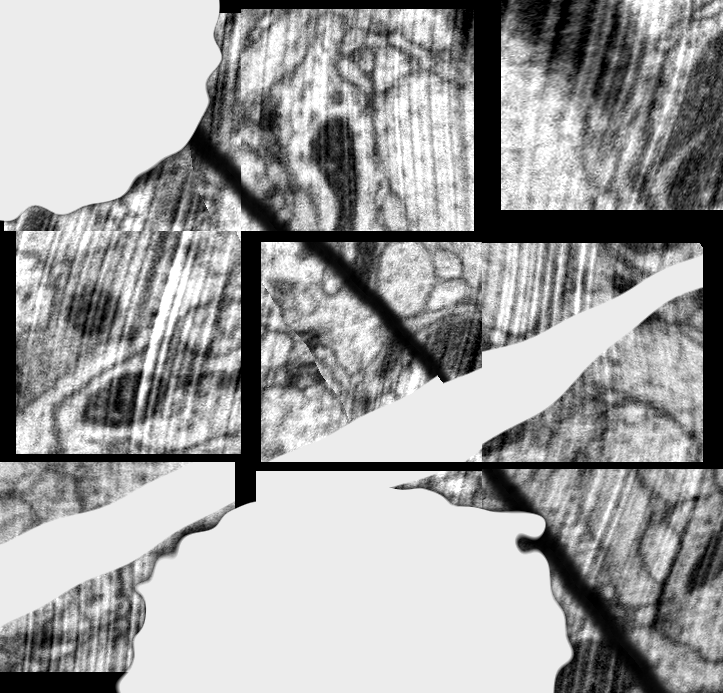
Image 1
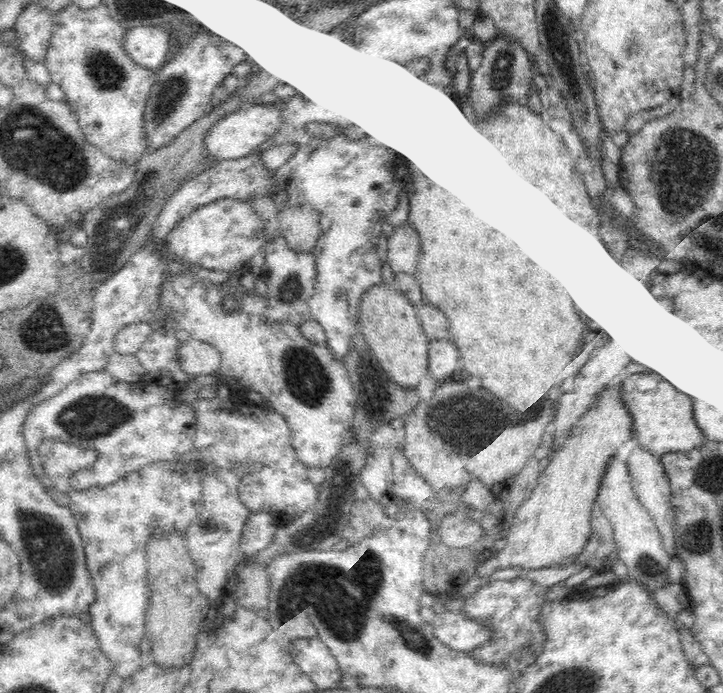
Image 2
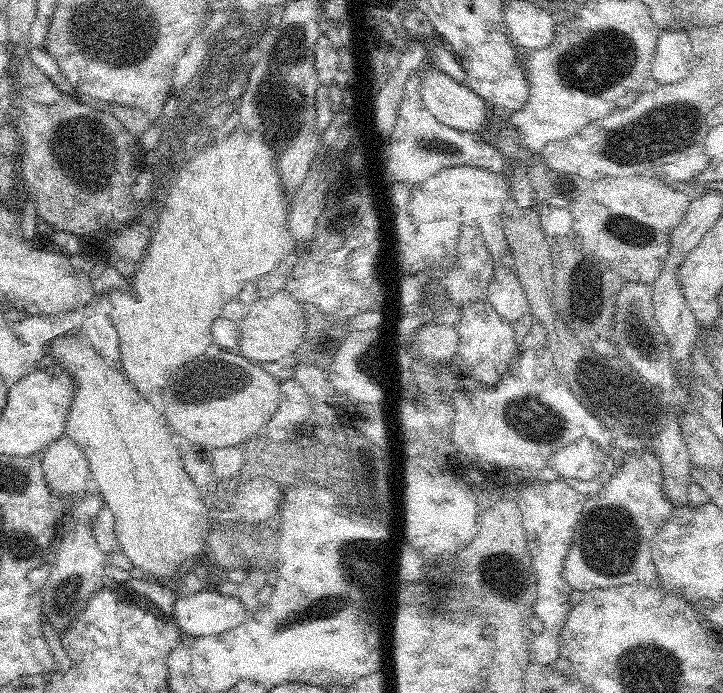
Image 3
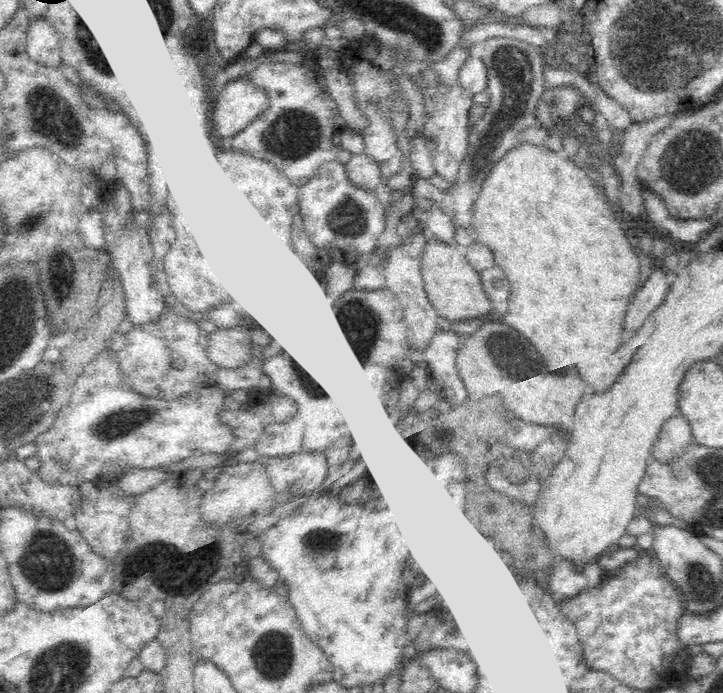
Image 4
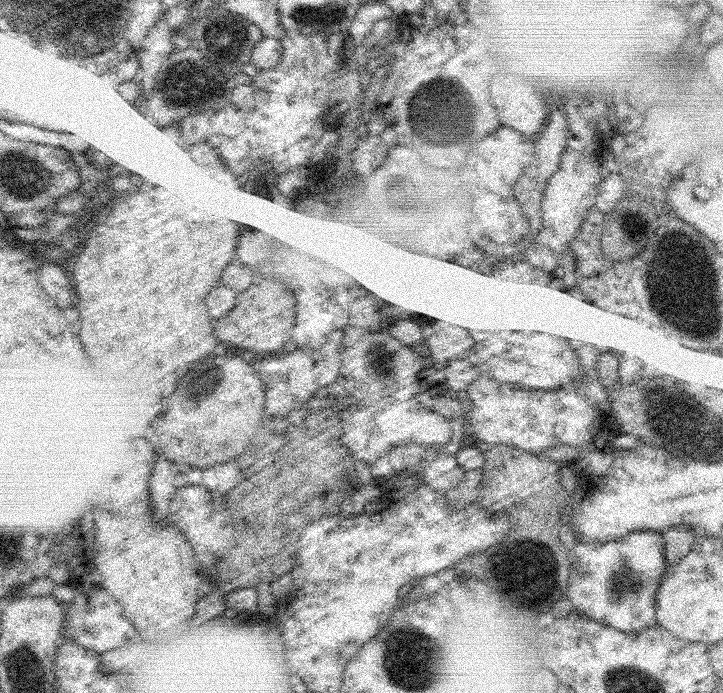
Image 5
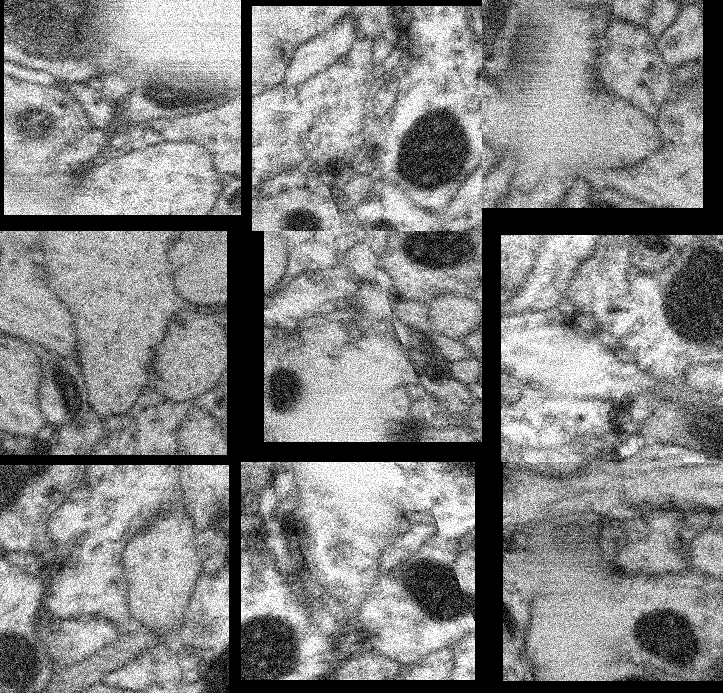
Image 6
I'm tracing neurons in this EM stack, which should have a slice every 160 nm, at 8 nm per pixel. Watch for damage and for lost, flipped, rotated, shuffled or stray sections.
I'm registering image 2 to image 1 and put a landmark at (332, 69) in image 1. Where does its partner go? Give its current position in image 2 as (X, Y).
(418, 70)

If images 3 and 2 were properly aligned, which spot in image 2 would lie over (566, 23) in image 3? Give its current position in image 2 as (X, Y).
(126, 28)

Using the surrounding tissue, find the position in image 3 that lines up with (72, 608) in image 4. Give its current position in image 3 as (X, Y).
(596, 591)

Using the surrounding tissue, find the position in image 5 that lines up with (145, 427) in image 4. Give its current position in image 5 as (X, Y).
(543, 419)

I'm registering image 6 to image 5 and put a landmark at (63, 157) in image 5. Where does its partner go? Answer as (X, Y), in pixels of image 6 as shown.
(72, 104)

